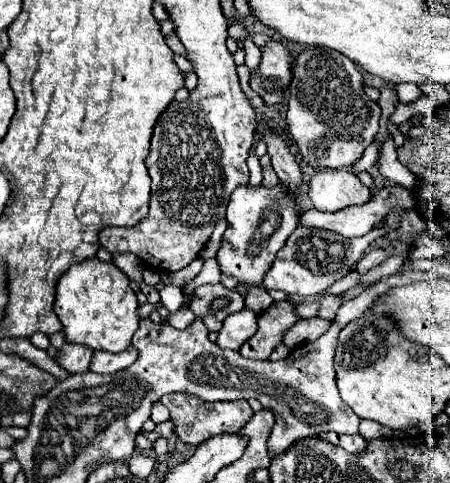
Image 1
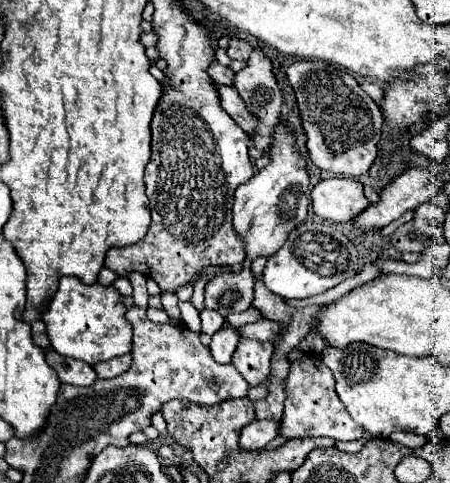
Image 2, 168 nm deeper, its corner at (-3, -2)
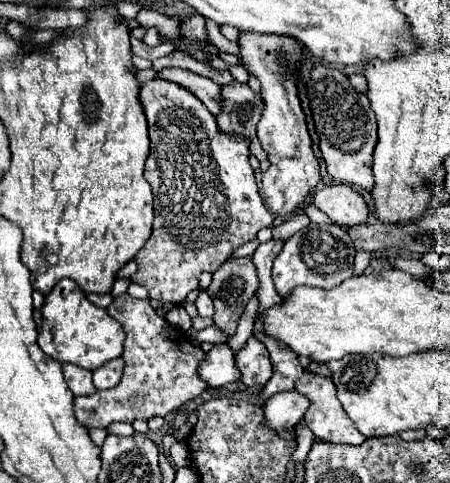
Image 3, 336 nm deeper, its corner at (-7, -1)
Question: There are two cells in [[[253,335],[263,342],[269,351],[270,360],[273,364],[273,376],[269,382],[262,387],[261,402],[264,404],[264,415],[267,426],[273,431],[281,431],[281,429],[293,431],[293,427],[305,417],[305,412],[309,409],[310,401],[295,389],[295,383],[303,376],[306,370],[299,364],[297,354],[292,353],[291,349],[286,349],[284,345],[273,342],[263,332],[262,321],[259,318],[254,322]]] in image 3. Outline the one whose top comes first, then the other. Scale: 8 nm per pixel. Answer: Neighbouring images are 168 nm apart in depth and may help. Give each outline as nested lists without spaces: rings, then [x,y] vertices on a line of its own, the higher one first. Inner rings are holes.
[[[259,318],[254,323],[253,335],[265,344],[273,364],[273,376],[261,391],[261,402],[266,402],[274,394],[294,390],[295,383],[306,370],[299,364],[297,354],[292,353],[291,349],[286,349],[284,345],[273,342],[265,335]]]
[[[296,389],[270,396],[264,404],[267,426],[273,431],[293,431],[293,427],[305,417],[310,401]]]

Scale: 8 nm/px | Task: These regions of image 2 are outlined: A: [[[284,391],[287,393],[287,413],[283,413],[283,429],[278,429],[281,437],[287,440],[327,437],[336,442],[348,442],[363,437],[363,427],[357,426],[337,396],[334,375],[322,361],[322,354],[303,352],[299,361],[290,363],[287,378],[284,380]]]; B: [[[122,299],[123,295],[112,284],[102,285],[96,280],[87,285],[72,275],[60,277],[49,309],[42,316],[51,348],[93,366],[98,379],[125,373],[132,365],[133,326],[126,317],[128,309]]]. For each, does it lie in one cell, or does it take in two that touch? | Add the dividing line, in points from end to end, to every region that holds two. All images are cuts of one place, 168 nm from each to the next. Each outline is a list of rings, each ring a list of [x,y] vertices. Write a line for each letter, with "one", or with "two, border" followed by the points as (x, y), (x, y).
A: one
B: two, border (129, 353), (101, 360), (92, 365)

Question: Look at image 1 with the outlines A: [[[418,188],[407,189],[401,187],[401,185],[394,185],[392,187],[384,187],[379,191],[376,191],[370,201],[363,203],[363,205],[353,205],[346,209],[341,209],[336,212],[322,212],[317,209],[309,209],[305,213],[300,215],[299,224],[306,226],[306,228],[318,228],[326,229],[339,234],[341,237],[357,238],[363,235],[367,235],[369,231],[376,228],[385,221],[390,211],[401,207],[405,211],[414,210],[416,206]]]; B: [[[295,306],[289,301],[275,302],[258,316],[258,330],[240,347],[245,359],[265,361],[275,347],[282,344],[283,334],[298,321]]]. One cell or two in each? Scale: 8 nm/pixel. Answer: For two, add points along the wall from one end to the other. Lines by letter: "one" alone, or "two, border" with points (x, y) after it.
A: one
B: one

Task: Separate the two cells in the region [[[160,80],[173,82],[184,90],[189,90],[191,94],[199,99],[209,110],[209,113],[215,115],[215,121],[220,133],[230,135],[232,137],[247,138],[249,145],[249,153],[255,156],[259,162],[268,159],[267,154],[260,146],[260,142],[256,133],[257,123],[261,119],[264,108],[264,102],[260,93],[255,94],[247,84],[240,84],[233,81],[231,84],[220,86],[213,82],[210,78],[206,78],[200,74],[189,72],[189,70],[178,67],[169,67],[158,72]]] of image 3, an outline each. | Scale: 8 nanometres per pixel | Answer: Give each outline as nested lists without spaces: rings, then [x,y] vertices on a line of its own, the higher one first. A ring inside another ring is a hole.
[[[169,67],[158,72],[160,80],[173,82],[199,99],[209,110],[216,115],[220,111],[220,85],[200,74],[178,67]]]
[[[233,81],[220,86],[220,111],[215,115],[217,128],[232,137],[247,138],[249,153],[259,162],[268,159],[256,133],[263,108],[260,93],[255,94],[249,85]]]

